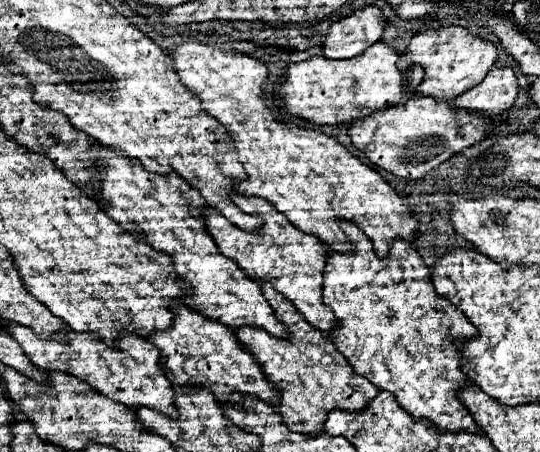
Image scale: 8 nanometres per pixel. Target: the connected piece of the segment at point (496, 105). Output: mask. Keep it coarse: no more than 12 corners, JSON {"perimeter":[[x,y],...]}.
{"perimeter":[[494,67],[452,107],[502,113],[520,93],[512,67]]}

